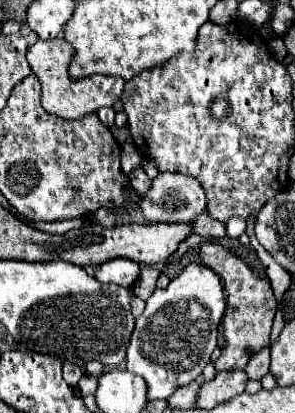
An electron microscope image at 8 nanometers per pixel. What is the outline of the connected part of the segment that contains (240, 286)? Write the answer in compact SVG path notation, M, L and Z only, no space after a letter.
M206 242L200 248L200 260L204 266L212 268L224 284L226 292L226 312L222 318L224 326L224 348L220 358L214 362L216 370L242 370L252 354L264 350L270 344L270 328L276 312L276 300L268 278L258 276L250 266L246 266L238 256L228 252L216 242Z

